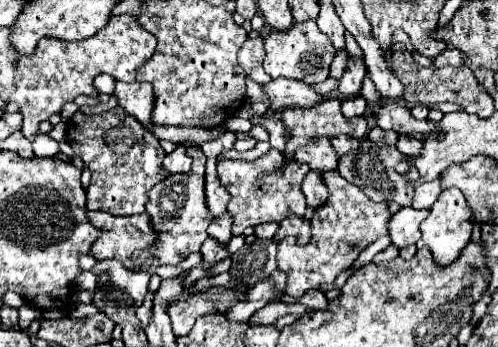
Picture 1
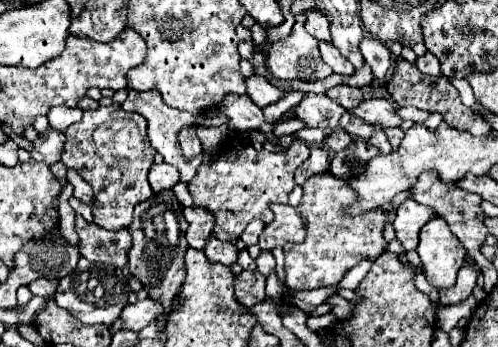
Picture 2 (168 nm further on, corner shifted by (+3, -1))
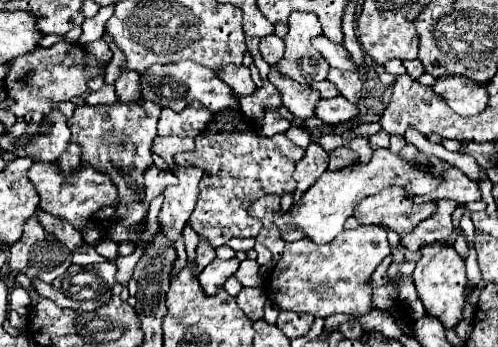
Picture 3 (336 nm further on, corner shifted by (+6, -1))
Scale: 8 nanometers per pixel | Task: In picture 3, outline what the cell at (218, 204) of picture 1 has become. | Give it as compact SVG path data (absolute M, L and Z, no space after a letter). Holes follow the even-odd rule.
M199 242L199 246L197 246L197 256L195 256L195 260L193 260L193 274L197 276L213 258L215 258L215 250L213 250L207 242Z

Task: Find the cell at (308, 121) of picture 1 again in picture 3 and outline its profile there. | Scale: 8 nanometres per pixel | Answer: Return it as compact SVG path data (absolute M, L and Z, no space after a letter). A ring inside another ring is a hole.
M271 66L267 80L279 90L281 104L297 118L311 118L315 112L315 104L319 102L319 94L313 92L309 86L301 86L299 82L293 82L277 72L275 66Z

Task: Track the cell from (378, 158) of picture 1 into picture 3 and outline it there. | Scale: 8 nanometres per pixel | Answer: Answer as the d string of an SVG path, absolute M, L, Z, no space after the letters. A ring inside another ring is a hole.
M347 146L337 148L333 152L329 152L329 170L337 170L337 168L345 168L349 164L357 162L357 154L353 150L349 150Z

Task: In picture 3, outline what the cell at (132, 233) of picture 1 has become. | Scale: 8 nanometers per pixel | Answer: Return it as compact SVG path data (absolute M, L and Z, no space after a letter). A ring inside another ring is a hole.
M39 214L39 220L43 224L43 228L55 236L55 240L59 240L63 246L67 246L69 250L81 250L83 246L83 240L79 236L79 232L67 222L67 220L61 220L57 216L49 216L49 214Z

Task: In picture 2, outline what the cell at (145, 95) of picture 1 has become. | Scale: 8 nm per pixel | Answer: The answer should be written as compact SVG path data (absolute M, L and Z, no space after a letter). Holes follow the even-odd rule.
M128 90L128 98L122 104L122 110L136 112L136 114L140 114L140 116L146 118L146 122L148 122L148 142L152 144L152 148L156 148L164 156L164 162L168 162L168 164L172 164L172 166L178 168L182 182L190 182L194 178L198 166L202 164L202 156L184 158L182 152L180 152L180 144L178 144L178 132L182 128L188 128L190 124L210 124L210 118L206 118L204 114L192 116L190 112L180 112L176 108L170 108L168 104L164 104L160 92L156 92L156 90L146 90L146 92Z

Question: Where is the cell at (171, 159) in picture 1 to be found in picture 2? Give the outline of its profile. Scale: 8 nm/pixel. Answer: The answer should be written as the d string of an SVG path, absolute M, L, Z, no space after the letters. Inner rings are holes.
M162 162L162 164L154 164L154 166L150 168L150 176L148 176L148 180L150 180L152 190L158 194L160 190L164 190L164 188L172 188L172 186L178 182L178 172L176 172L174 166L170 166L170 164L166 164L166 162Z

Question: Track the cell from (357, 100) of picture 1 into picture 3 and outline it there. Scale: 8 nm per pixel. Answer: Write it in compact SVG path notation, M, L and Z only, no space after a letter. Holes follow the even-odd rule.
M323 80L323 82L315 82L313 86L311 86L315 92L319 92L321 94L321 98L335 98L335 96L339 96L339 92L337 92L337 88L329 82L329 80Z

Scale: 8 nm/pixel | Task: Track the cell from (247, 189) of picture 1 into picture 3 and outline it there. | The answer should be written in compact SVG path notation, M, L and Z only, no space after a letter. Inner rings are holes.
M213 116L207 126L205 132L195 136L195 150L193 152L183 152L183 154L175 154L175 162L179 166L199 166L203 168L203 178L199 184L199 198L197 198L197 206L193 210L191 216L191 226L197 230L201 240L207 240L209 246L219 248L223 246L229 238L255 238L261 230L261 222L257 218L251 218L247 214L247 208L251 204L251 200L265 196L265 194L279 194L285 196L289 192L295 190L295 180L293 180L293 168L295 164L301 160L303 156L303 148L295 146L285 134L275 134L275 136L259 136L255 132L255 126L243 118L243 116L235 116L235 118L227 118L227 116Z

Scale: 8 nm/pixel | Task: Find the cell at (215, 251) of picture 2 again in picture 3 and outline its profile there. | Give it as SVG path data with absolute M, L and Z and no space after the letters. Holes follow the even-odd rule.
M215 258L197 278L199 284L205 292L205 296L215 296L219 292L219 288L227 282L229 276L233 276L239 268L239 260L231 258L231 260L219 260Z

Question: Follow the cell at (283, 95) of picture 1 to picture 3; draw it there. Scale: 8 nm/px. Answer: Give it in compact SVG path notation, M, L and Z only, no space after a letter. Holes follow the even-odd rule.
M225 66L225 68L221 68L221 72L217 72L217 76L227 86L231 86L237 96L249 96L257 90L247 66Z

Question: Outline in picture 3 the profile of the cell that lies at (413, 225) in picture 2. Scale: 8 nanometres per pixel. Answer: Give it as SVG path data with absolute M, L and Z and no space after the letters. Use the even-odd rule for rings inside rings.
M439 200L435 212L423 220L413 232L401 236L401 244L407 250L419 250L425 244L435 244L445 240L453 232L453 212L459 204L453 200Z

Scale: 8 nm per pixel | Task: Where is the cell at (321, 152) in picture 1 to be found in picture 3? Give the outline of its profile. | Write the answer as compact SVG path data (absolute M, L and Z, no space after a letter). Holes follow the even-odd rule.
M179 60L173 64L153 64L141 74L141 96L145 100L155 102L161 108L171 108L173 112L185 110L193 100L201 102L203 108L209 112L219 112L225 108L237 108L237 100L231 94L231 88L225 86L217 74L197 62L191 60Z

